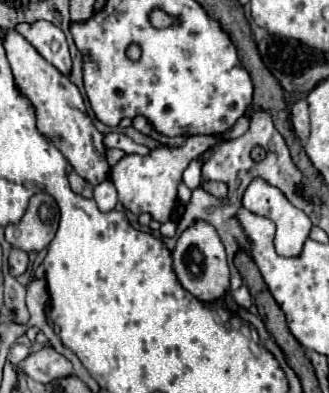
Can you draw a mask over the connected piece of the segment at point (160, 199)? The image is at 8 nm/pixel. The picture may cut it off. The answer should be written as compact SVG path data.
M191 135L187 137L185 145L169 148L161 147L155 149L155 153L141 157L141 155L125 155L117 161L115 167L111 167L111 181L117 187L119 201L125 209L133 213L151 213L153 219L165 223L171 217L171 211L177 201L177 185L181 183L181 173L201 153L205 153L209 147L217 143L215 135Z

